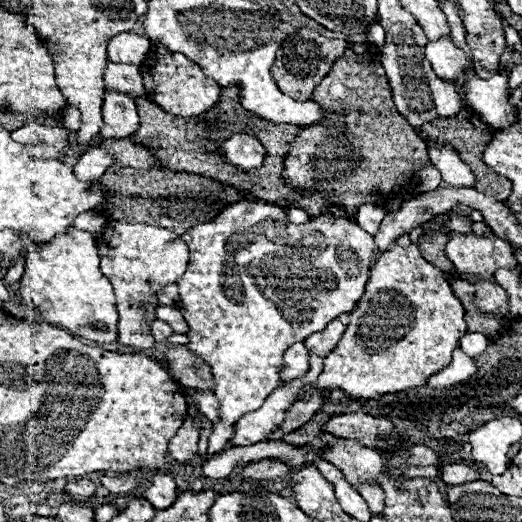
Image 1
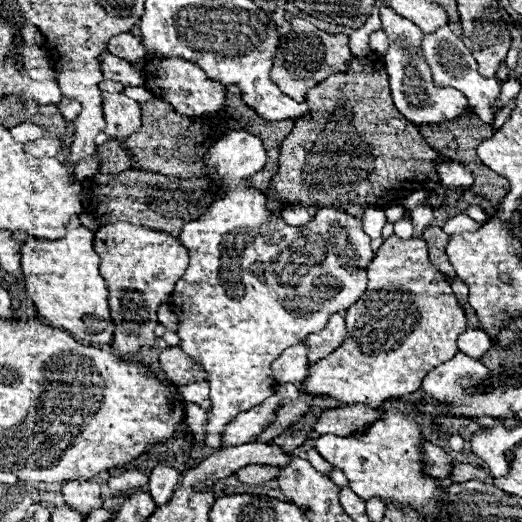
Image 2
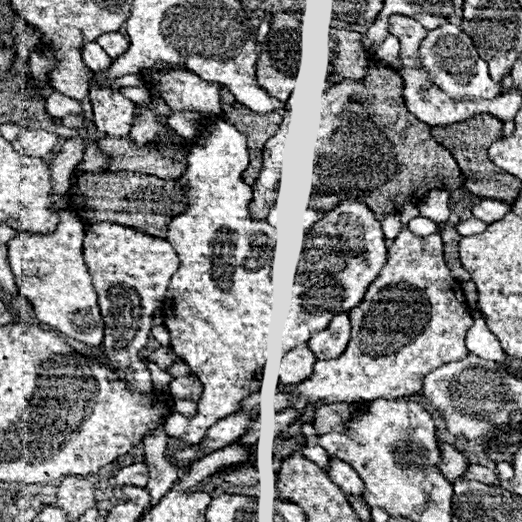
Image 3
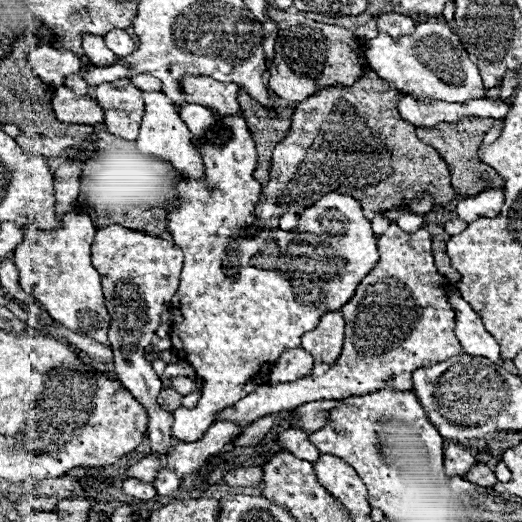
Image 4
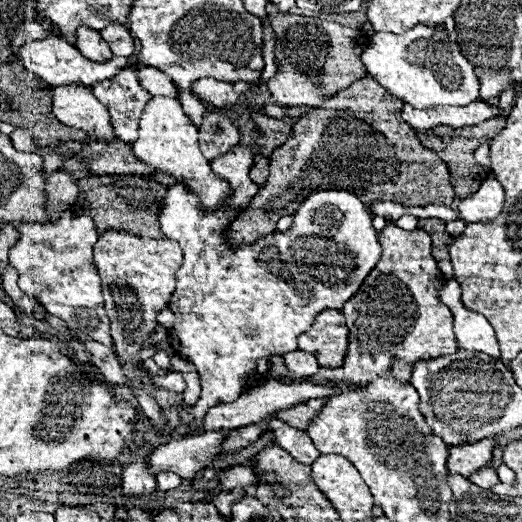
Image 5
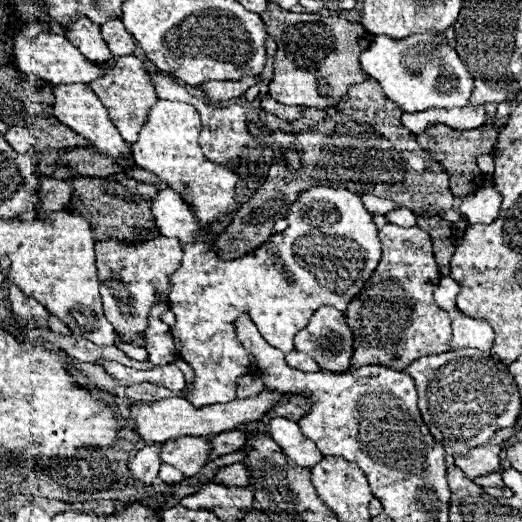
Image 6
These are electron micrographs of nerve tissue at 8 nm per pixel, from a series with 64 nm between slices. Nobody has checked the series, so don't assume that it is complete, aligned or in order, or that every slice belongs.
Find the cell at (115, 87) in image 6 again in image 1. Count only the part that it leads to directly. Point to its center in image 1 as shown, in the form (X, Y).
(121, 120)

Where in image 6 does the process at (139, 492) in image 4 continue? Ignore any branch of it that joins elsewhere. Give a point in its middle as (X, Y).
(144, 468)

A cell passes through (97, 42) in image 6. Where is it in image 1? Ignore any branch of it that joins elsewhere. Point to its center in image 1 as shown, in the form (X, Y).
(127, 80)

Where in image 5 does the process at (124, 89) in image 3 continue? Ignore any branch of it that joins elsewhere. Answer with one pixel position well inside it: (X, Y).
(168, 141)

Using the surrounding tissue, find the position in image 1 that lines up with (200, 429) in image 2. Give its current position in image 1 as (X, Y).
(200, 429)

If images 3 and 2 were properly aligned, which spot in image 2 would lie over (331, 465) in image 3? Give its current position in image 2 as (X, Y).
(325, 465)

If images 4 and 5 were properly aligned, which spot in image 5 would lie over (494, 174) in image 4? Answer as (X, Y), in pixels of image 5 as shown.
(494, 174)

